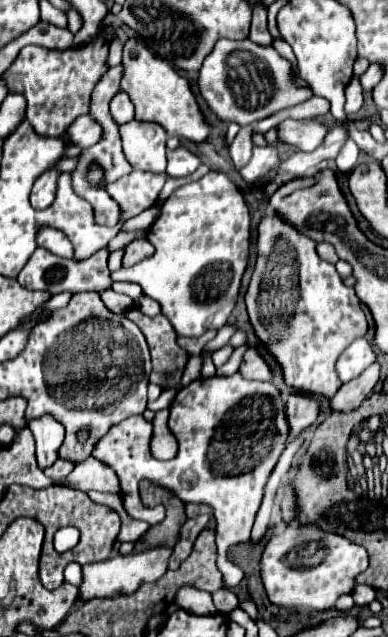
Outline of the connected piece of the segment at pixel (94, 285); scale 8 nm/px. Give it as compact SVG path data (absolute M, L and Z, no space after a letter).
M106 247L87 258L87 260L81 260L81 262L59 258L59 256L51 254L45 248L37 248L35 254L25 264L25 268L19 272L17 280L19 280L21 286L25 286L29 290L49 290L53 294L59 294L63 290L71 290L71 292L85 292L85 290L101 292L101 290L107 290L109 284L111 284L107 258L109 258L109 250Z

